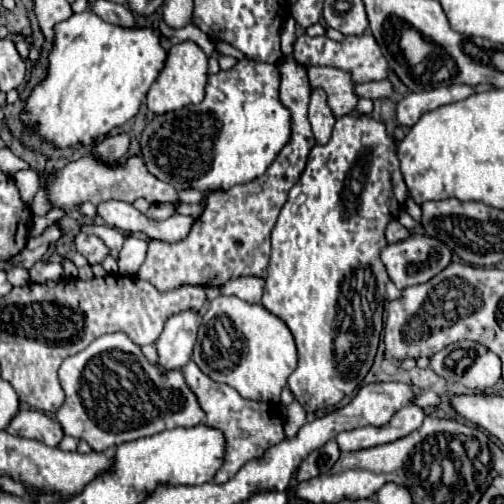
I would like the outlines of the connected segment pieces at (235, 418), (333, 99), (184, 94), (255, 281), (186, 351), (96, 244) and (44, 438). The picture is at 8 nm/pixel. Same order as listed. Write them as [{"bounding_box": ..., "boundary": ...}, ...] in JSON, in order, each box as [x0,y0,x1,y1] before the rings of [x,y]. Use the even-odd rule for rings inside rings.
[{"bounding_box":[183,362,285,484],"boundary":[[[189,362],[183,368],[185,380],[191,386],[191,390],[195,392],[195,396],[199,398],[201,408],[207,414],[205,424],[213,426],[213,428],[221,428],[227,440],[227,452],[225,452],[225,462],[221,466],[221,470],[217,470],[215,474],[215,482],[223,484],[227,480],[231,480],[235,476],[235,472],[249,460],[253,458],[261,458],[265,454],[267,448],[271,448],[273,444],[281,442],[285,438],[283,434],[283,418],[281,418],[281,410],[277,408],[277,404],[269,404],[269,402],[255,402],[255,400],[245,400],[241,398],[231,386],[227,384],[219,384],[215,380],[211,380],[209,376],[205,376],[195,362]]]},{"bounding_box":[307,66,359,118],"boundary":[[[307,66],[307,80],[311,90],[313,88],[325,90],[327,104],[333,116],[341,118],[355,110],[359,98],[353,92],[355,84],[351,82],[351,76],[347,72],[337,68],[327,68],[327,66]]]},{"bounding_box":[147,42,207,114],"boundary":[[[181,42],[173,44],[167,50],[167,58],[163,64],[163,70],[159,72],[157,80],[151,84],[147,92],[147,106],[155,114],[173,112],[179,108],[185,108],[189,104],[199,104],[205,96],[205,84],[207,84],[207,56],[195,42]]]},{"bounding_box":[219,278,265,304],"boundary":[[[235,278],[235,280],[229,280],[227,284],[223,284],[219,290],[221,294],[227,294],[227,296],[237,296],[245,302],[251,302],[251,304],[257,304],[261,302],[261,296],[263,296],[263,286],[265,286],[265,280],[261,278]]]},{"bounding_box":[155,310,199,372],"boundary":[[[193,310],[175,314],[165,322],[159,340],[155,342],[159,354],[157,364],[163,372],[181,370],[183,364],[189,362],[197,336],[197,322],[199,314]]]},{"bounding_box":[73,232,109,264],"boundary":[[[79,232],[73,236],[73,244],[75,244],[77,252],[87,258],[89,264],[99,264],[109,254],[109,248],[97,236],[87,236],[87,234]]]},{"bounding_box":[7,410,63,446],"boundary":[[[19,410],[11,420],[7,432],[13,436],[39,440],[47,446],[57,446],[63,438],[61,426],[41,410]]]}]

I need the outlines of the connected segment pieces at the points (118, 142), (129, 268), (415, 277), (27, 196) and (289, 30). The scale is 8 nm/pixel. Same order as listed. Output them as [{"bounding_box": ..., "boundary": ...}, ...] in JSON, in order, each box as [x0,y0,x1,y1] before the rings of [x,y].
[{"bounding_box":[95,134,129,164],"boundary":[[[117,134],[117,136],[111,136],[111,138],[103,138],[97,144],[95,146],[95,156],[101,162],[115,164],[115,162],[119,162],[121,158],[127,156],[127,150],[129,150],[129,136],[127,134]]]},{"bounding_box":[119,238,147,276],"boundary":[[[125,238],[121,254],[119,254],[119,274],[135,276],[141,264],[145,262],[147,254],[147,242],[137,238]]]},{"bounding_box":[381,234,451,290],"boundary":[[[415,234],[403,242],[397,244],[389,244],[383,252],[381,252],[381,262],[385,264],[385,270],[391,278],[391,282],[403,290],[415,284],[423,284],[427,280],[431,280],[435,274],[439,274],[443,268],[447,268],[447,264],[451,262],[451,250],[447,246],[443,246],[439,240],[429,238],[429,236],[421,236]]]},{"bounding_box":[11,170,39,204],"boundary":[[[19,170],[11,178],[15,180],[15,186],[19,188],[21,200],[25,204],[31,204],[33,202],[33,196],[39,190],[39,174],[35,170]]]},{"bounding_box":[281,18,295,56],"boundary":[[[287,18],[287,22],[283,24],[283,30],[281,30],[281,52],[283,52],[283,56],[289,54],[289,46],[293,46],[293,42],[295,42],[295,20]]]}]

